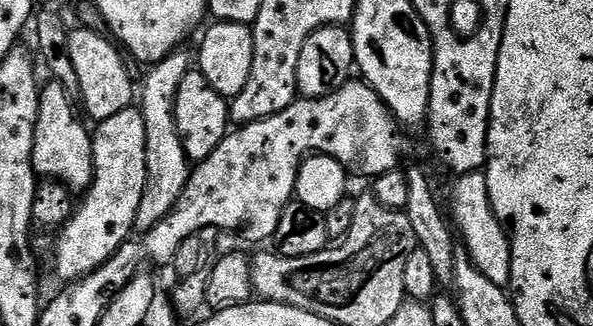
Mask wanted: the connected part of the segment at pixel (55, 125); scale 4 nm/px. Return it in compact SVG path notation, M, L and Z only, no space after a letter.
M49 81L49 84L42 86L40 88L41 100L39 101L39 113L37 114L37 124L35 125L35 141L33 142L33 170L37 172L38 176L44 177L46 179L57 179L59 182L67 185L69 190L74 193L84 193L89 190L89 187L93 183L93 137L90 128L85 128L81 124L82 116L79 114L77 116L77 111L75 108L74 100L69 98L67 89L63 89L63 85L56 81Z

